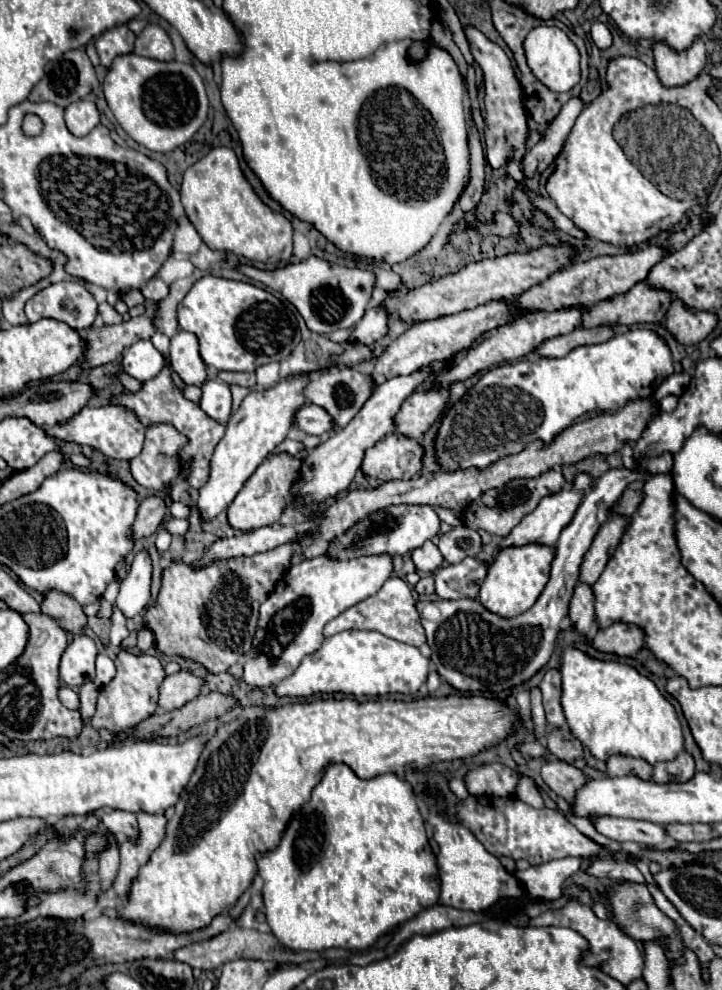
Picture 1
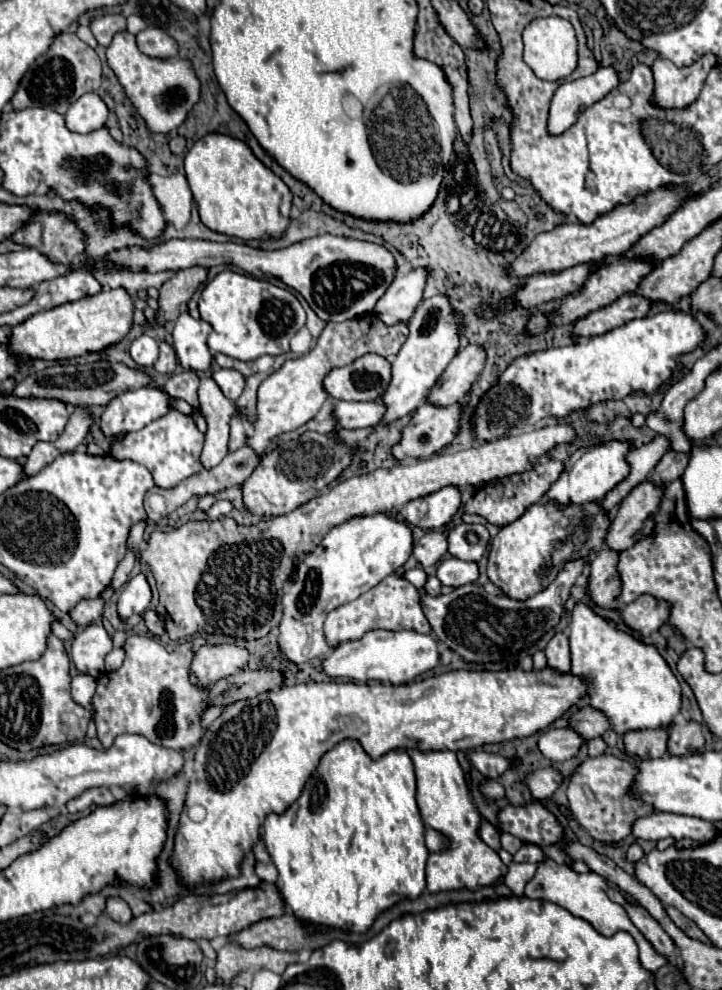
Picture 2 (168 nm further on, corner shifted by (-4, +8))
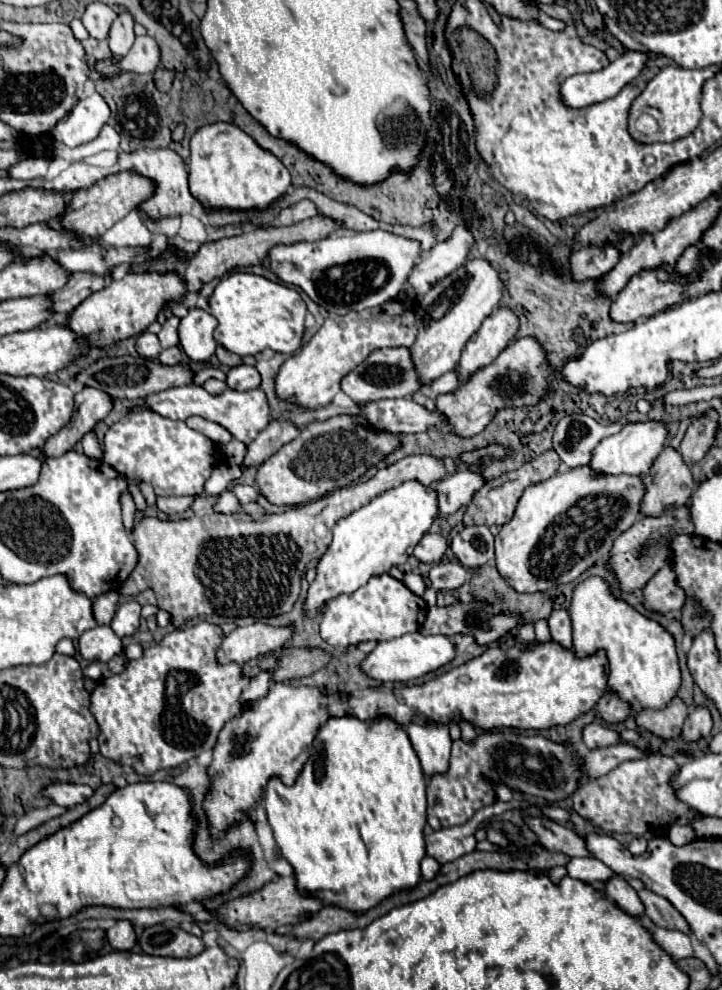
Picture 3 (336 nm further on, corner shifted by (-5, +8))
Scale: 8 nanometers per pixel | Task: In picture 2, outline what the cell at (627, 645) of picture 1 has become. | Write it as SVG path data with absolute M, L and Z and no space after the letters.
M642 595L624 607L620 611L620 617L624 625L648 637L664 625L664 621L668 619L668 613L670 613L670 607L666 601L658 601L650 595Z

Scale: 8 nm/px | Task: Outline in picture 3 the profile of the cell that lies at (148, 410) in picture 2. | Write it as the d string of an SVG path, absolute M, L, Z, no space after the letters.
M187 385L187 387L173 387L171 391L161 391L155 395L149 395L145 399L145 407L149 407L151 411L169 417L169 419L181 419L185 421L191 415L199 415L203 419L215 421L219 425L223 425L235 439L239 439L241 443L249 445L255 435L259 435L259 431L263 431L269 423L271 423L271 415L269 415L269 403L267 397L263 395L263 389L251 389L251 391L235 391L235 389L225 389L219 395L211 395L207 393L201 385Z

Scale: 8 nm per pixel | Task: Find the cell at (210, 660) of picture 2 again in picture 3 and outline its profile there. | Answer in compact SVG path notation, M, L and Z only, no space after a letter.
M253 623L247 627L237 627L221 643L221 649L217 651L217 661L247 663L259 655L281 649L291 639L291 635L293 635L291 625L275 627L265 623Z

